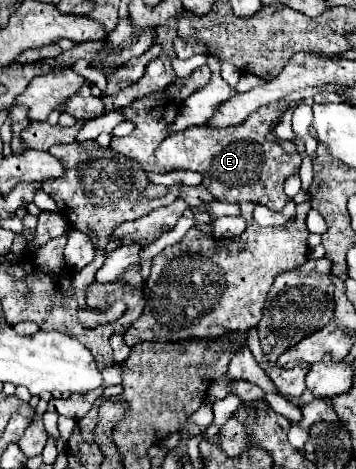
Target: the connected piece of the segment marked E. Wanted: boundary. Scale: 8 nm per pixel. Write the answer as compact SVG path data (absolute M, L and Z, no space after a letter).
M314 90L298 92L298 96L290 96L290 100L282 100L282 104L270 104L270 108L260 108L254 116L248 116L244 124L234 128L188 128L184 132L168 136L154 152L156 164L168 170L194 170L204 176L202 184L208 192L220 202L256 202L268 206L274 212L282 212L288 204L288 196L282 190L284 180L298 172L300 168L300 154L286 154L278 142L274 140L272 126L276 124L278 116L288 108L290 102L314 96Z

